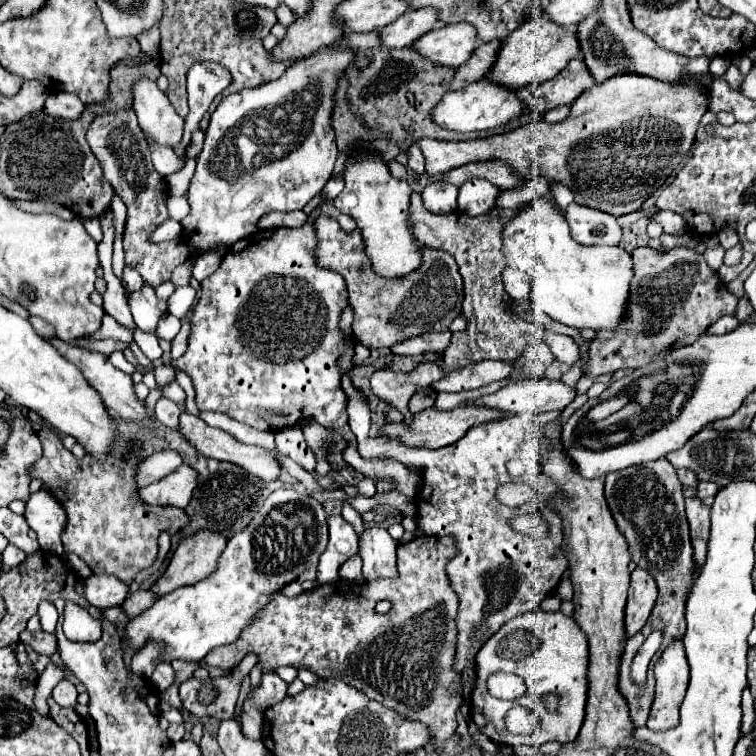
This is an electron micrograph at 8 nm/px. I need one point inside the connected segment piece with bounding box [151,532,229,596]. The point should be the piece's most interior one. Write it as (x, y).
(196, 556)

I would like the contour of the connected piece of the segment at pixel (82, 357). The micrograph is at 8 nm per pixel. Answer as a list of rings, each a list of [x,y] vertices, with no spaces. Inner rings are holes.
[[[49,338],[49,342],[59,350],[59,354],[61,354],[63,358],[67,358],[73,366],[77,366],[77,368],[81,370],[81,374],[83,374],[83,376],[87,378],[87,382],[99,392],[103,404],[105,404],[109,410],[113,410],[113,412],[115,412],[117,416],[121,416],[121,418],[145,420],[147,426],[151,426],[151,420],[147,418],[147,414],[145,414],[145,410],[143,410],[143,402],[139,402],[139,400],[135,398],[135,394],[133,394],[133,382],[131,382],[131,376],[129,376],[129,374],[125,374],[125,372],[121,372],[119,368],[115,368],[115,366],[107,360],[107,356],[103,356],[103,354],[89,352],[89,350],[85,350],[85,348],[77,348],[75,344],[65,344],[65,342],[57,340],[57,338]]]

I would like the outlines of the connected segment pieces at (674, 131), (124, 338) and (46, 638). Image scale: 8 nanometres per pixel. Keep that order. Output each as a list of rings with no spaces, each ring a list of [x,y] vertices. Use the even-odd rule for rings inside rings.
[[[621,74],[613,76],[601,84],[595,84],[593,88],[585,90],[571,106],[571,114],[559,122],[549,124],[545,120],[533,120],[525,126],[519,126],[517,130],[495,134],[489,138],[479,140],[419,140],[419,148],[425,156],[425,172],[429,176],[445,174],[457,166],[469,164],[469,162],[481,162],[481,160],[507,160],[519,176],[525,180],[535,176],[545,176],[547,180],[557,180],[565,186],[569,186],[575,194],[575,202],[613,214],[629,214],[641,208],[641,204],[659,190],[665,180],[677,170],[677,166],[689,156],[695,132],[701,116],[707,112],[709,104],[709,88],[711,82],[717,80],[713,74],[701,74],[701,76],[683,76],[677,82],[663,82],[653,80],[651,76],[637,76],[637,74]]]
[[[103,316],[101,328],[97,332],[93,332],[89,338],[101,340],[101,338],[113,338],[113,340],[121,340],[121,342],[131,342],[133,332],[125,330],[123,326],[119,326],[111,316]]]
[[[23,630],[21,632],[21,642],[27,644],[39,652],[39,654],[45,654],[45,656],[53,656],[57,652],[57,638],[55,634],[51,632],[45,632],[45,630],[37,630],[37,632],[29,632],[29,630]]]

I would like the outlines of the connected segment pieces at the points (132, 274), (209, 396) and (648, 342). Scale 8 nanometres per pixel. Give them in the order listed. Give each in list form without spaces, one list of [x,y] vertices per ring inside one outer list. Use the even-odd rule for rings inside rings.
[[[125,266],[125,270],[123,270],[123,280],[127,282],[127,288],[129,288],[131,292],[141,290],[143,286],[147,286],[147,282],[141,278],[141,274],[139,274],[137,270],[129,268],[129,266]]]
[[[325,202],[325,204],[321,204],[317,210],[313,210],[313,212],[309,214],[309,220],[307,220],[301,228],[259,230],[259,232],[255,232],[253,236],[247,236],[245,240],[239,240],[237,244],[233,244],[233,246],[225,252],[225,256],[223,256],[223,260],[221,260],[221,266],[219,266],[211,276],[207,276],[207,278],[201,282],[201,298],[199,298],[199,302],[193,306],[189,348],[187,348],[187,352],[185,352],[179,360],[171,360],[171,366],[173,366],[175,370],[183,370],[183,372],[193,380],[193,388],[195,388],[195,394],[197,394],[197,408],[199,408],[199,410],[223,412],[223,414],[227,414],[229,418],[237,420],[237,422],[243,422],[243,424],[247,424],[247,426],[253,426],[253,428],[257,428],[257,430],[267,430],[267,432],[279,432],[279,430],[283,430],[283,428],[297,426],[299,422],[303,422],[303,420],[307,420],[307,418],[313,418],[313,420],[319,422],[321,426],[327,426],[327,428],[331,428],[333,432],[341,434],[343,440],[345,440],[347,444],[351,444],[351,448],[355,448],[355,434],[351,432],[351,428],[349,428],[349,424],[347,424],[347,410],[345,410],[345,406],[347,406],[347,396],[345,396],[345,392],[343,392],[341,386],[339,386],[339,374],[341,374],[343,370],[349,370],[349,366],[351,366],[351,356],[353,356],[353,350],[351,350],[349,342],[343,338],[343,334],[341,334],[341,330],[339,330],[339,326],[337,326],[339,314],[341,314],[341,310],[347,306],[347,286],[345,286],[345,280],[343,280],[343,276],[341,276],[339,272],[333,272],[333,270],[329,270],[329,268],[321,268],[321,266],[317,264],[317,258],[315,258],[315,248],[317,248],[315,220],[317,220],[317,216],[321,216],[321,214],[333,216],[333,218],[341,224],[341,228],[345,228],[347,232],[351,232],[351,230],[355,228],[351,216],[341,214],[331,202]],[[271,328],[277,328],[277,330],[279,330],[279,332],[271,334],[271,338],[277,338],[277,340],[267,340],[267,342],[263,342],[265,336],[269,338]],[[241,338],[247,340],[247,342],[255,342],[257,346],[263,344],[263,346],[259,346],[259,348],[263,348],[263,350],[261,350],[261,356],[263,356],[263,358],[257,356],[257,354],[253,352],[253,348],[245,346]]]
[[[649,246],[631,252],[633,280],[629,288],[625,320],[613,330],[597,332],[589,348],[585,376],[597,378],[619,368],[641,368],[665,358],[673,348],[693,344],[713,322],[725,314],[735,316],[737,296],[729,294],[717,272],[691,248],[673,248],[667,254]],[[667,272],[667,276],[657,276]]]

